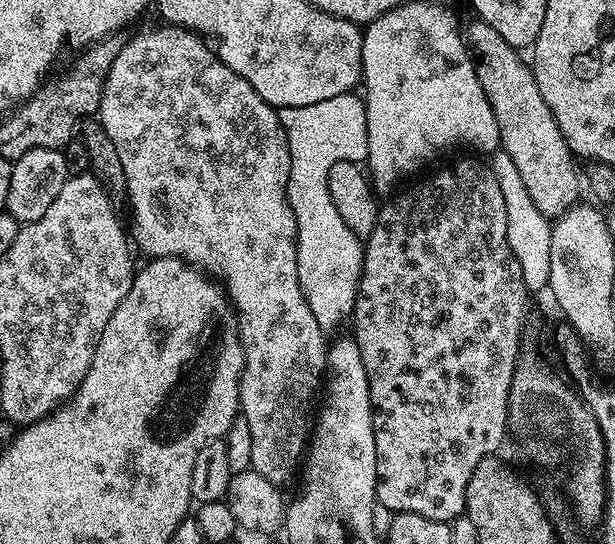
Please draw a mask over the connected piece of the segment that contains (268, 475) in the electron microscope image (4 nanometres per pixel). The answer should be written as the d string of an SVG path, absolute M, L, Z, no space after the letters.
M166 23L160 24L160 29L151 29L148 33L139 33L135 38L124 40L121 51L117 55L117 59L113 59L113 67L109 67L109 75L103 84L103 94L101 95L101 103L99 104L99 111L97 119L105 127L105 131L109 135L109 139L113 139L113 147L117 147L117 155L121 158L121 168L125 171L125 183L127 184L127 200L126 204L131 205L131 217L135 220L135 237L133 233L133 241L136 246L140 245L148 254L148 258L154 259L157 257L179 257L186 261L188 266L198 267L206 271L212 278L218 279L221 282L222 288L225 290L225 297L228 302L232 301L235 304L235 309L243 318L237 324L237 332L239 334L239 341L243 345L243 374L239 377L239 408L241 416L249 423L249 431L253 434L253 459L251 460L251 468L257 470L261 475L265 475L265 479L269 479L273 484L283 487L291 476L296 476L297 470L300 468L301 462L305 457L305 450L309 445L309 438L313 432L313 409L311 413L311 400L315 397L315 392L320 392L321 382L324 380L327 371L327 347L329 344L328 338L325 336L325 331L317 323L317 319L313 319L313 311L309 311L309 303L303 297L303 292L299 286L297 279L297 247L295 246L295 236L297 235L297 223L293 215L293 207L289 207L289 199L287 198L287 180L289 179L289 143L287 136L281 126L279 126L279 114L275 106L265 103L265 99L261 99L261 95L257 95L257 91L253 91L253 87L249 87L249 83L245 83L245 79L241 79L241 75L234 73L221 58L214 48L211 49L206 40L200 34L196 33L194 29L184 29L181 25L168 25Z

